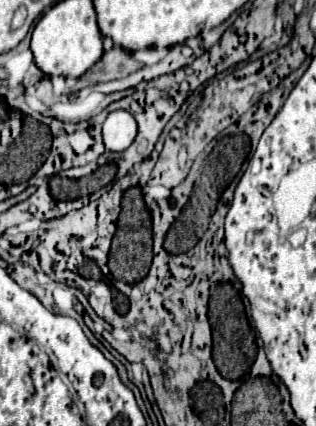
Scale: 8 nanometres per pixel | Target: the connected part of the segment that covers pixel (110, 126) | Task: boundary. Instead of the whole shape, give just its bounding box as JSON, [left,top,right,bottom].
[104,110,136,152]

